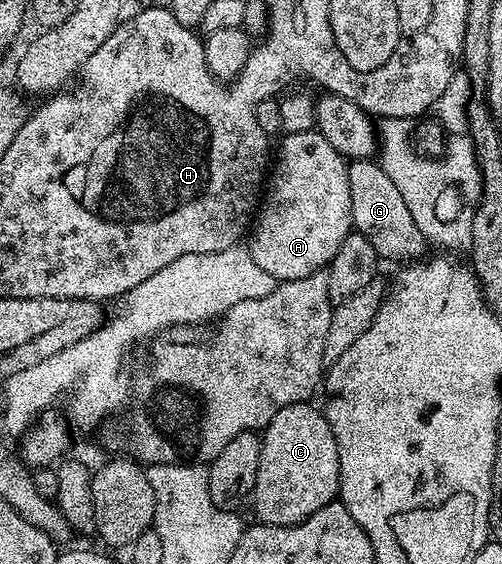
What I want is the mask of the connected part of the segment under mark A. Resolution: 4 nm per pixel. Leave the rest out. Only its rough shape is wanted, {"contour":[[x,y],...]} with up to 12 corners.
{"contour":[[282,140],[248,239],[276,281],[323,270],[352,233],[347,160]]}

